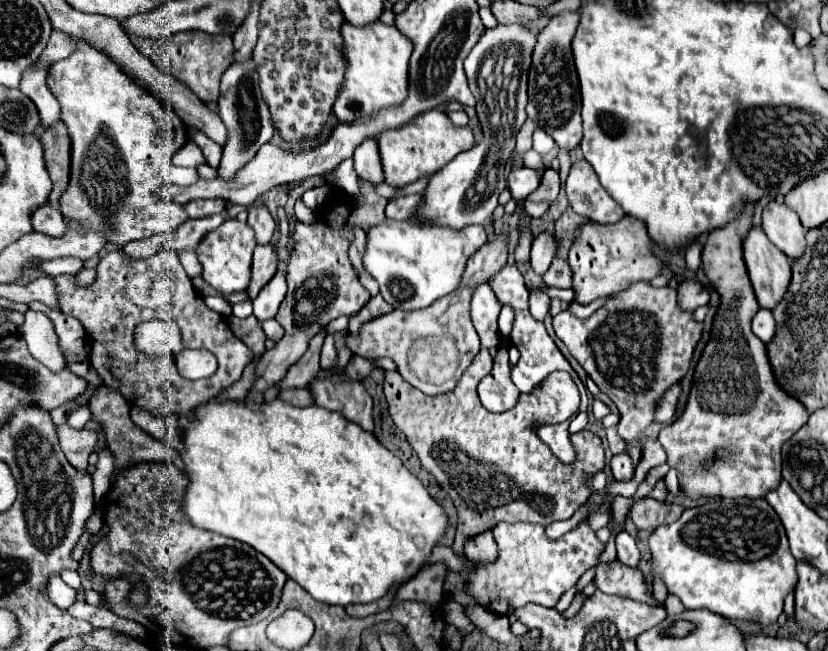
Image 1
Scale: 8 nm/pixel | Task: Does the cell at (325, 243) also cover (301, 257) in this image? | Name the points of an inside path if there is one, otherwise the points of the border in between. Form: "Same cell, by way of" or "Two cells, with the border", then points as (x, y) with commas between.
Same cell, by way of (302, 258)

